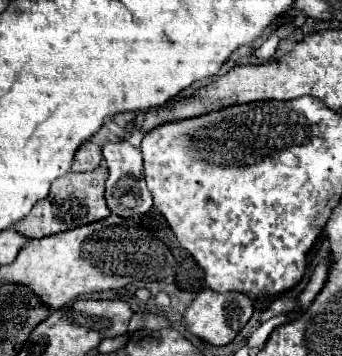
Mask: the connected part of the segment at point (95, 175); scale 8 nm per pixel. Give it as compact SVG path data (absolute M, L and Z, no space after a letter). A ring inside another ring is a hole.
M100 166L94 172L84 172L84 174L70 172L66 176L60 176L58 180L52 182L50 194L44 200L40 200L32 208L32 212L16 224L16 230L28 238L44 238L50 234L58 234L70 228L78 228L84 224L104 220L106 216L110 216L110 210L104 200L106 176L108 176L108 170L104 166Z

